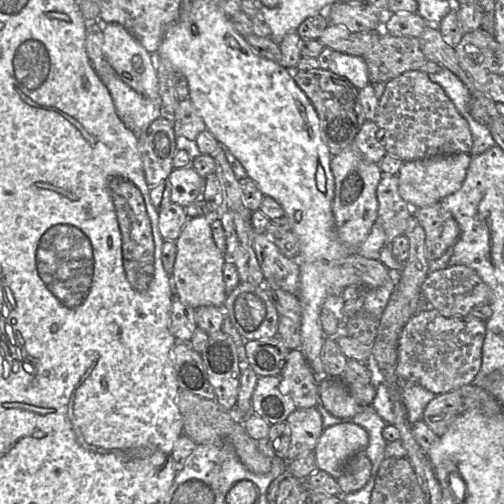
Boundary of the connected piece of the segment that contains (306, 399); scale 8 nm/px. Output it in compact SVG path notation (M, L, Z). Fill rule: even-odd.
M300 349L289 352L280 377L281 392L292 397L297 409L316 407L319 402L317 376Z

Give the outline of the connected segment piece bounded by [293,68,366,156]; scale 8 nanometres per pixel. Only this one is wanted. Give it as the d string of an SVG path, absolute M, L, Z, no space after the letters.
M328 69L294 70L293 76L296 84L307 95L318 114L321 135L331 156L340 154L354 142L366 121L359 99L359 89L345 77L339 76Z

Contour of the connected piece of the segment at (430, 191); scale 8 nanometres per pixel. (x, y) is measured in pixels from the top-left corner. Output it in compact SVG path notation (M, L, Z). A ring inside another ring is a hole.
M460 153L404 162L397 175L399 179L399 194L412 209L440 203L443 198L457 192L461 188L470 161L471 155L469 153Z

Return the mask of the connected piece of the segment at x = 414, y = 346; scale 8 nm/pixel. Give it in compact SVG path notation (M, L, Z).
M430 307L415 313L403 327L397 346L396 375L414 382L436 395L473 383L479 375L486 321L471 315L444 317Z

